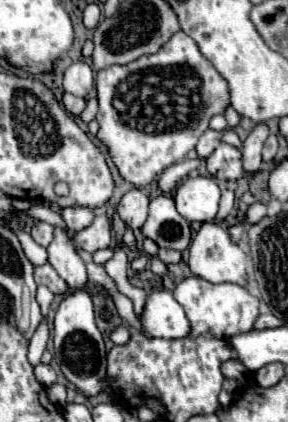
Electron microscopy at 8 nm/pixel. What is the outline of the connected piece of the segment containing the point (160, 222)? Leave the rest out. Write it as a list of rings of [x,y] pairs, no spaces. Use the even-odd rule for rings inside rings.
[[[159,194],[149,204],[149,218],[143,224],[143,236],[151,238],[159,248],[185,250],[191,244],[191,226],[175,210],[175,202],[167,194]]]

